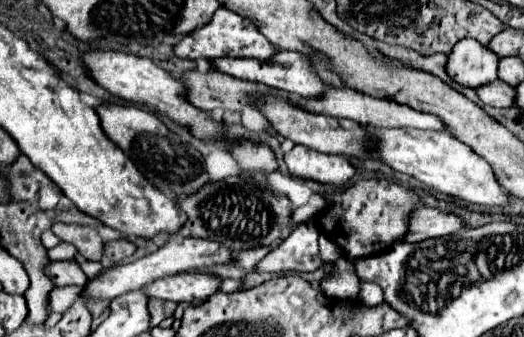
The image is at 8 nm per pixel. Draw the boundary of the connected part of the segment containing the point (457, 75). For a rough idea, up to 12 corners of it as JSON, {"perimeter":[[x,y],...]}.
{"perimeter":[[472,38],[460,40],[446,74],[460,86],[494,82],[498,56]]}

